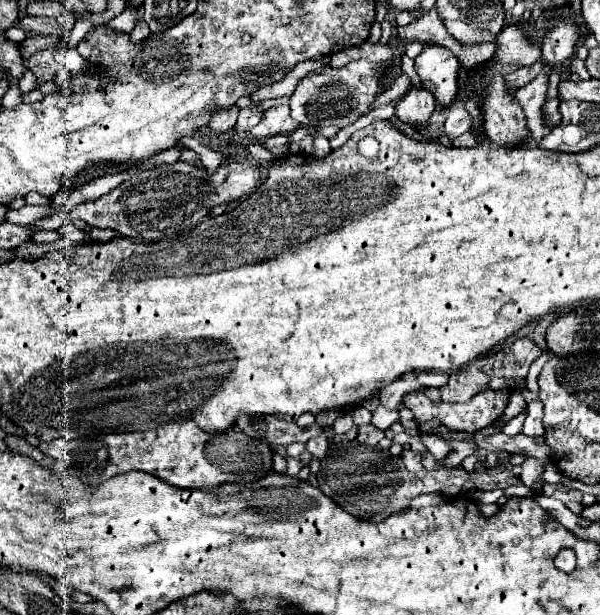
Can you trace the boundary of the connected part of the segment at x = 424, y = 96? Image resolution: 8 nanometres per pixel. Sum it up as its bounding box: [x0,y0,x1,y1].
[395,86,435,126]

